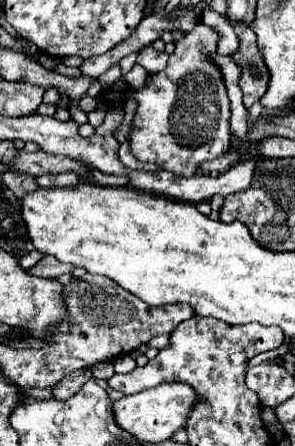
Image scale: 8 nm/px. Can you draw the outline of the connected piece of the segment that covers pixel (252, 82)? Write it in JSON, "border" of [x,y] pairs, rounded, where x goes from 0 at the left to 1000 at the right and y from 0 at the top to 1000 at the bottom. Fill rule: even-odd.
{"border":[[[831,108],[803,121],[790,121],[790,135],[817,143],[817,179],[810,193],[824,202],[824,233],[844,242],[858,229],[885,224],[885,215],[905,202],[905,148],[892,143],[892,130],[864,108]]]}

